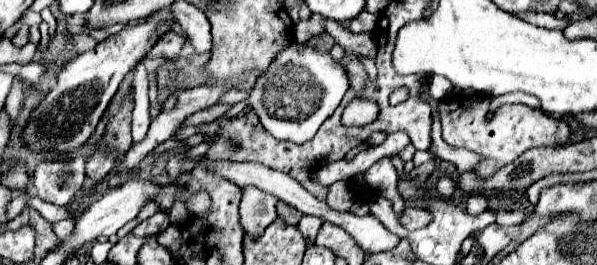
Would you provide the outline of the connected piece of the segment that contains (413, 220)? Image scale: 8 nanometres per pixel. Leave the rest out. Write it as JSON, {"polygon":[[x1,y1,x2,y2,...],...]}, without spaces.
{"polygon":[[407,206,407,208,403,210,399,222,401,222,401,226,403,226,405,230,413,232,413,230,419,230,419,228,423,228,425,224,429,224,429,222,431,222,431,214,429,214,425,208,411,208,411,206]]}

